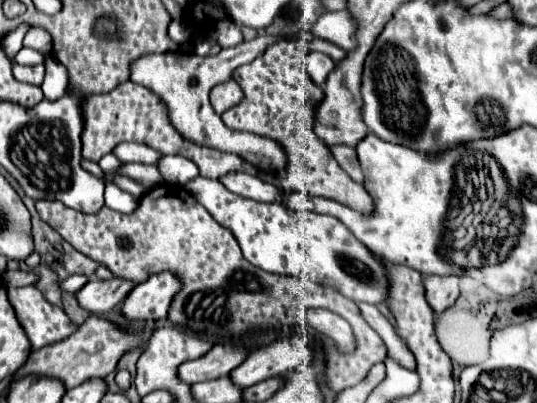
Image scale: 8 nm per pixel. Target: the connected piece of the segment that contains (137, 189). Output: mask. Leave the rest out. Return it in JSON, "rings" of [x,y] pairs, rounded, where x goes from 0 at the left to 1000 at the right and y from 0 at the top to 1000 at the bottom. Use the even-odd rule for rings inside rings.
{"rings":[[[222,437],[222,442],[214,442],[214,457],[218,457],[225,471],[233,471],[233,476],[248,481],[251,491],[259,491],[259,486],[266,481],[266,476],[263,476],[263,462],[259,462],[255,452],[240,447],[240,442],[229,442],[229,437]]]}

